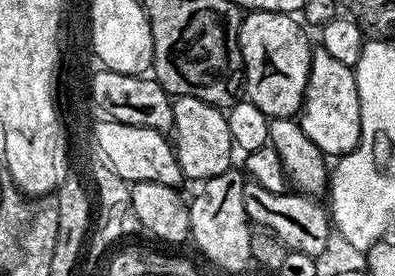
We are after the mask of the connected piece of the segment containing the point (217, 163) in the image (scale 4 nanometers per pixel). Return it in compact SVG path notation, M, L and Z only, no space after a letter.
M193 96L175 97L172 109L174 110L174 118L172 119L171 131L176 132L176 136L174 135L176 158L185 181L207 182L213 180L218 174L229 171L233 167L234 145L230 138L227 115L214 105L202 102Z

